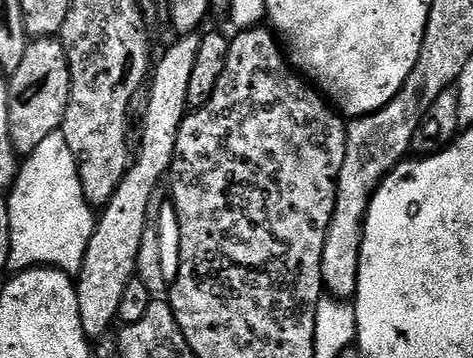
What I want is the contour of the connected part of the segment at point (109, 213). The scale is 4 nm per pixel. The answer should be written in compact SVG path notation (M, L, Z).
M198 34L185 35L174 40L176 43L164 53L163 56L158 56L157 62L154 64L153 70L149 75L149 87L151 83L151 92L147 95L147 108L143 111L143 136L139 139L139 152L134 152L133 162L128 166L125 177L121 181L121 185L117 185L117 193L113 193L113 197L107 206L102 208L98 212L97 222L95 225L95 232L93 237L89 237L89 245L85 249L85 257L83 258L83 264L79 270L78 276L75 279L75 292L77 293L77 309L81 309L81 329L87 335L88 340L99 341L108 334L107 331L111 326L114 328L116 326L117 320L119 318L119 310L121 309L121 297L125 293L125 285L129 285L131 279L136 278L135 270L137 269L137 253L141 253L141 233L145 233L145 225L149 222L149 216L147 215L151 211L151 202L155 199L155 190L159 187L159 182L166 180L168 178L169 172L171 170L171 162L175 160L175 150L177 149L177 133L181 129L184 119L187 118L189 114L189 108L187 105L187 98L189 97L189 76L193 73L193 64L197 62L197 49L201 49L201 38Z

